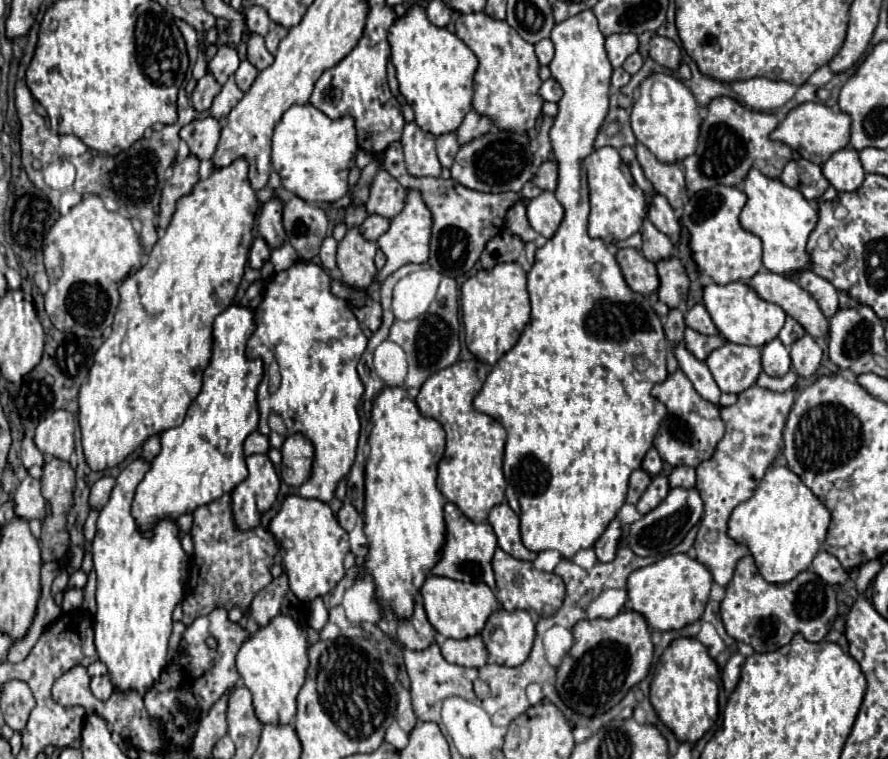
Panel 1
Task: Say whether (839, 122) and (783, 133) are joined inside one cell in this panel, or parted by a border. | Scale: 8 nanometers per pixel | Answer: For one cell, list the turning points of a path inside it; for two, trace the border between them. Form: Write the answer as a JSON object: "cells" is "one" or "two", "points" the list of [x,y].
{"cells":"one","points":[[816,124]]}

